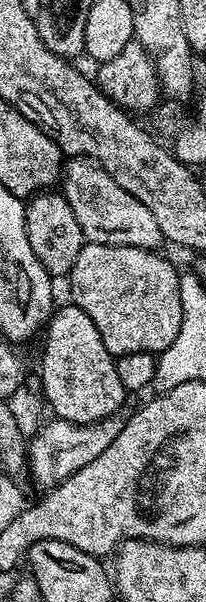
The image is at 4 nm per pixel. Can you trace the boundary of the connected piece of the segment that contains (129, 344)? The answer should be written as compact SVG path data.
M87 242L81 248L81 256L77 256L77 264L73 264L69 281L71 281L71 298L70 301L77 307L81 308L81 312L85 312L85 316L89 316L89 320L93 320L93 325L97 327L97 332L101 332L101 340L105 343L105 348L113 356L120 354L128 354L129 352L149 352L153 355L162 354L165 348L169 348L169 344L173 344L173 340L177 340L177 332L181 328L181 288L179 287L180 271L175 270L175 266L167 258L162 258L162 253L146 250L145 248L133 248L132 246L110 246L109 244L97 244L96 242Z

